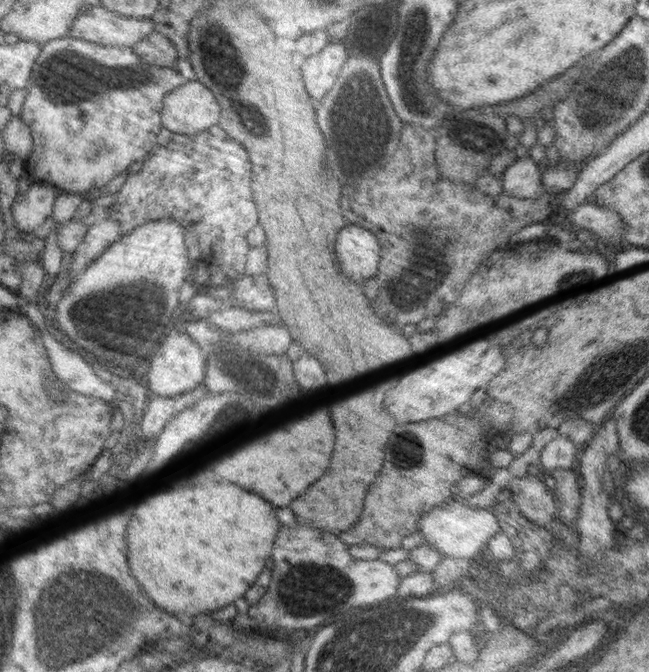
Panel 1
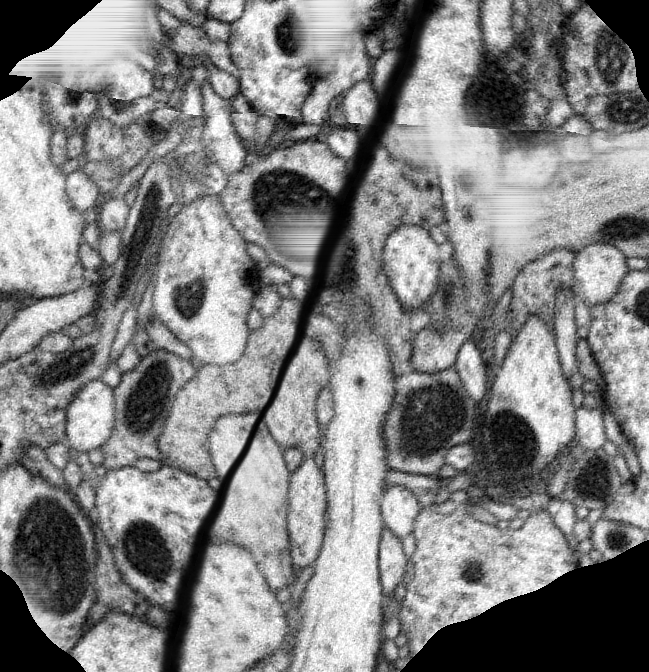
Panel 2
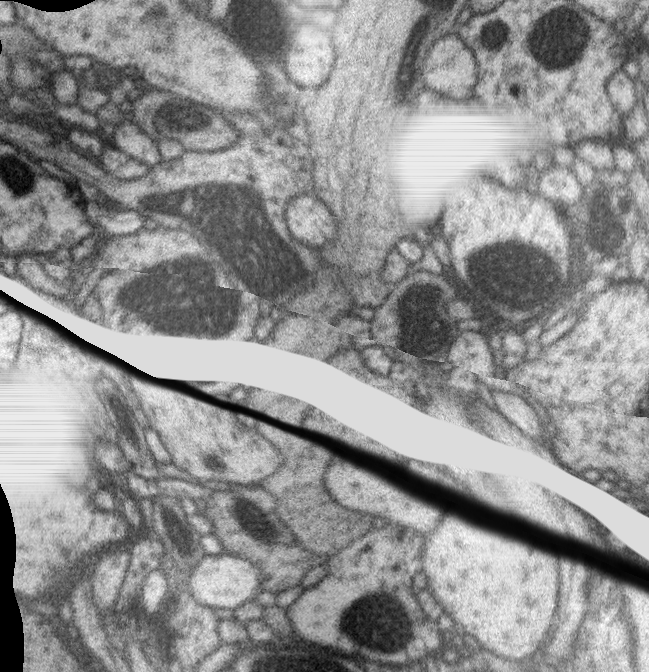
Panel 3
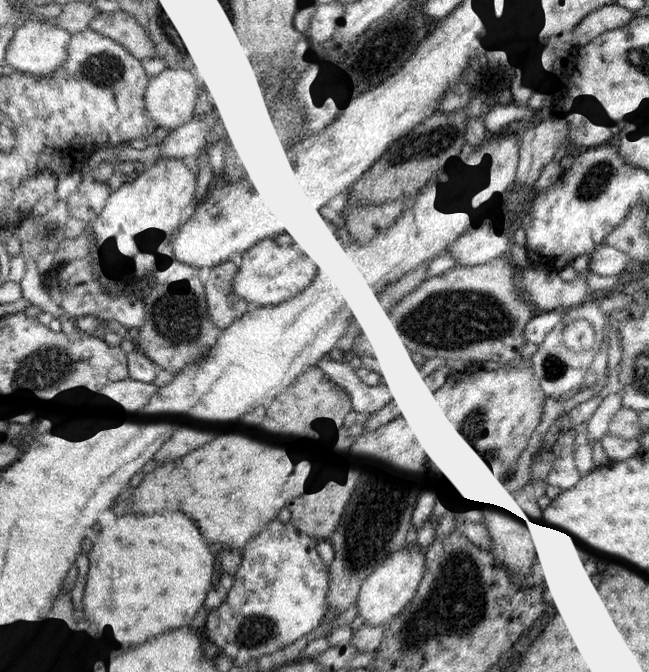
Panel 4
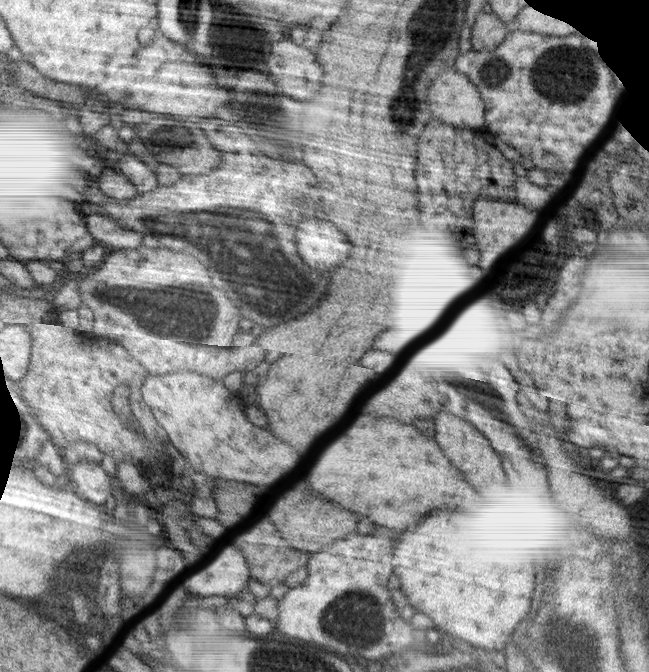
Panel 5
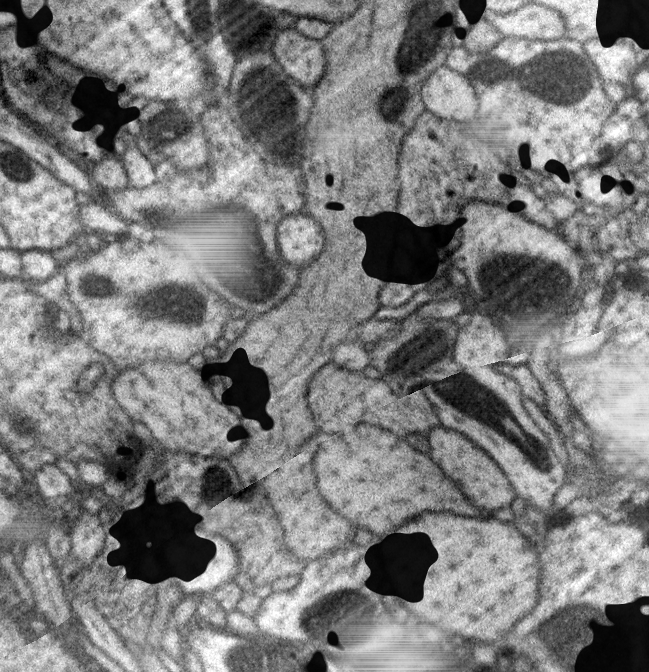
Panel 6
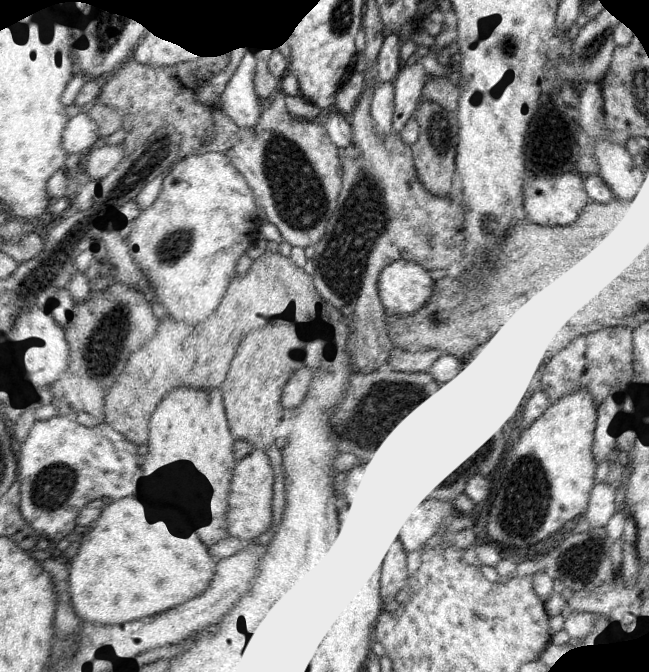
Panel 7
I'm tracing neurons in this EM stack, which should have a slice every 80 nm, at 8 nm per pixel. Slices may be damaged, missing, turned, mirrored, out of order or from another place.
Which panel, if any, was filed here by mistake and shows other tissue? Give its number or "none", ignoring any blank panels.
none

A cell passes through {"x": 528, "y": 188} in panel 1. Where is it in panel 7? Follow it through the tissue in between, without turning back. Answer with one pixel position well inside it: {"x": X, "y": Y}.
{"x": 408, "y": 85}

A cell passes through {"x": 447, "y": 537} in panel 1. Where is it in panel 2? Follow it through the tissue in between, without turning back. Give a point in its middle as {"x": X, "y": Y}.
{"x": 91, "y": 416}

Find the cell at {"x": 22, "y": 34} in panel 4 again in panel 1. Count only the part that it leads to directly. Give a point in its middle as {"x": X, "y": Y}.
{"x": 12, "y": 65}

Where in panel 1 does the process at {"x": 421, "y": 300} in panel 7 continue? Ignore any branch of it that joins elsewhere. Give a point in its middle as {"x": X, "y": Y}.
{"x": 357, "y": 250}

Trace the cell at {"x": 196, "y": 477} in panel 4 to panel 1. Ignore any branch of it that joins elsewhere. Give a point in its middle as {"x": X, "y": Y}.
{"x": 279, "y": 448}

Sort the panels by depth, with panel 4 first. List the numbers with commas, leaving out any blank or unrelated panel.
4, 2, 7, 3, 5, 6, 1

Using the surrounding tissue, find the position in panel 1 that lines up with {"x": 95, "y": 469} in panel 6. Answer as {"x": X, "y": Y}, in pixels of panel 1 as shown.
{"x": 521, "y": 436}

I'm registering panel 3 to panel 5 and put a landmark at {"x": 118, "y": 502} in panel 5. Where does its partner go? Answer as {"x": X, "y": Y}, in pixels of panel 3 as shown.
{"x": 99, "y": 491}

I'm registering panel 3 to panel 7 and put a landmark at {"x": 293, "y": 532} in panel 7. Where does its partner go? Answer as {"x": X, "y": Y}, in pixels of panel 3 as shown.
{"x": 497, "y": 488}

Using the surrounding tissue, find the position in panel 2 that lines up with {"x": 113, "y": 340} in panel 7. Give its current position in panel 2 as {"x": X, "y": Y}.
{"x": 154, "y": 386}

